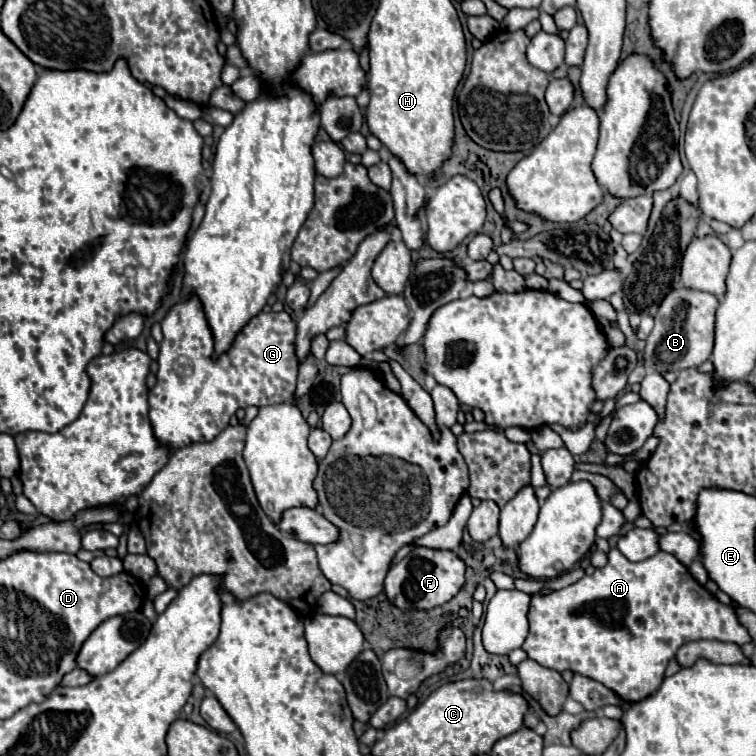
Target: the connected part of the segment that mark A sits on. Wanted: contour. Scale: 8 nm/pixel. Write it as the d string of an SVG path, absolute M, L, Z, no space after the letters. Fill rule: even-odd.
M610 549L608 563L602 569L596 569L592 575L584 575L574 585L552 591L546 597L532 595L528 619L530 633L522 649L530 659L560 673L564 669L570 669L574 673L600 681L628 703L642 701L660 687L668 661L684 643L714 639L744 645L752 641L748 631L738 623L734 609L722 605L714 595L710 595L702 585L694 581L688 569L674 555L664 551L658 551L654 557L640 563L632 563L618 549Z

